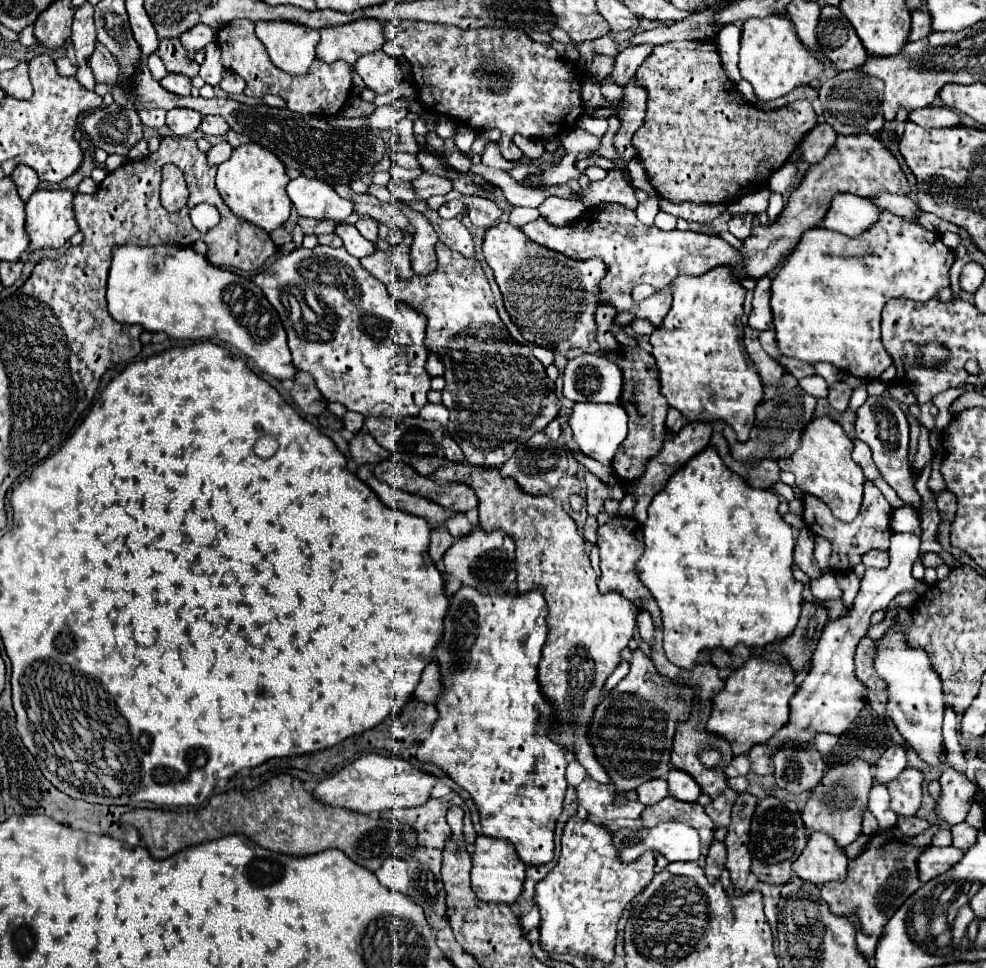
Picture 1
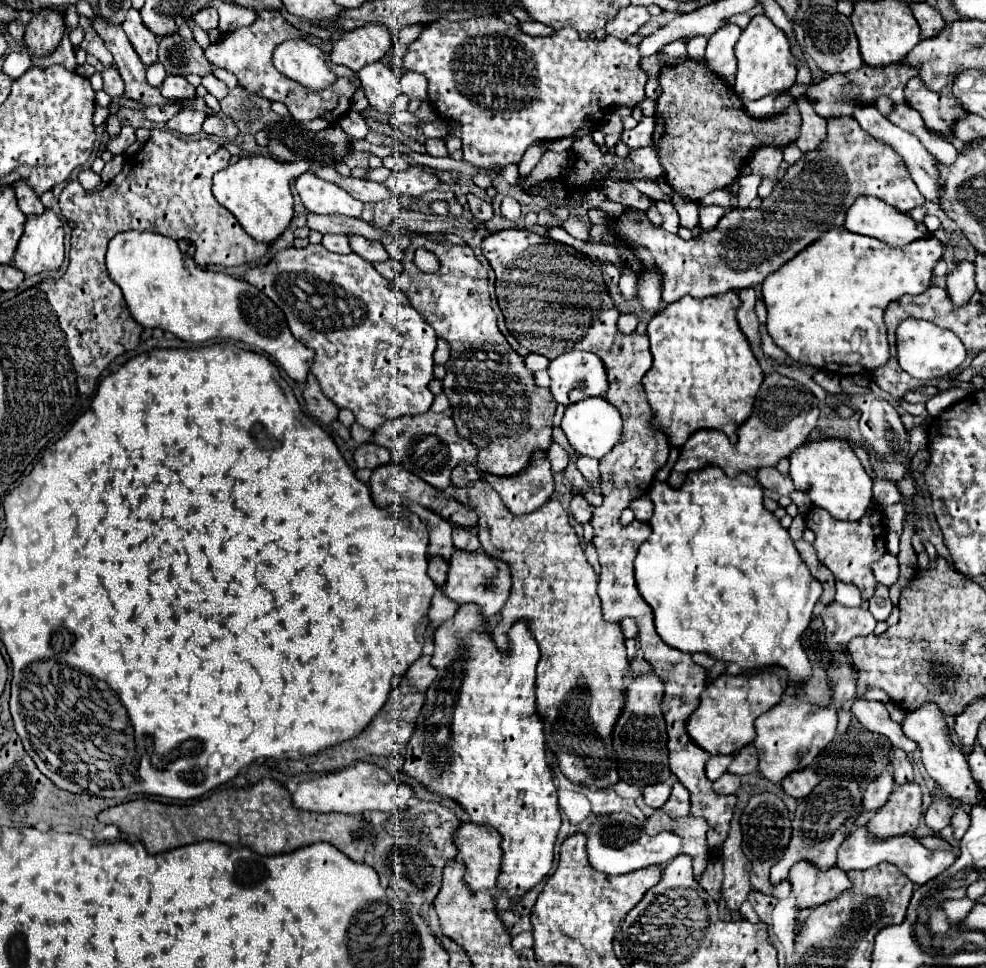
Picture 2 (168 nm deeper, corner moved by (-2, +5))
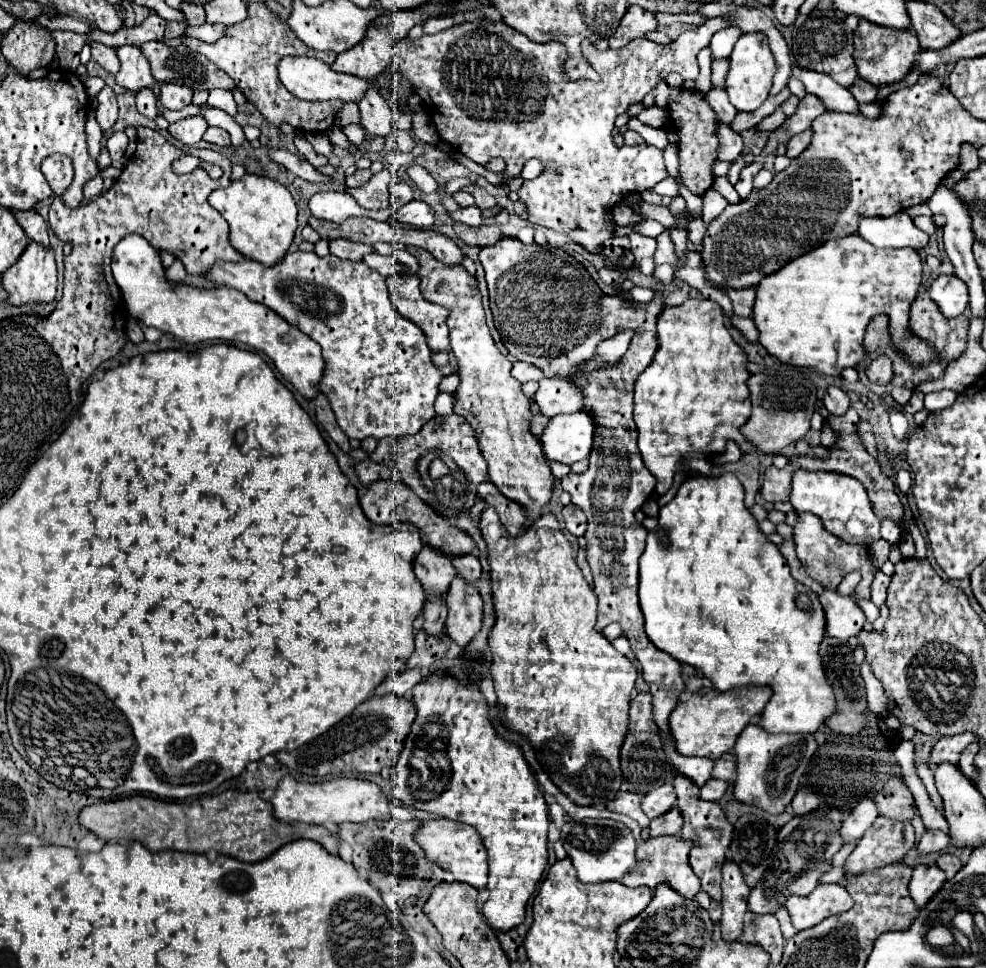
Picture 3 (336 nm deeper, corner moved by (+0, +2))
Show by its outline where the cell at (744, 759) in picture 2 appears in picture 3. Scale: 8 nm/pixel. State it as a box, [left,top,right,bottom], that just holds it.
[711,755,735,781]

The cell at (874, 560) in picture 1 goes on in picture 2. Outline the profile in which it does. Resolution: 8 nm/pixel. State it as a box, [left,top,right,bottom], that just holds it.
[873,552,899,586]

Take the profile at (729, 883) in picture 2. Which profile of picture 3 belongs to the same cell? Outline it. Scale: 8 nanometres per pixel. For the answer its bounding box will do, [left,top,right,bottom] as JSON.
[719,861,749,941]

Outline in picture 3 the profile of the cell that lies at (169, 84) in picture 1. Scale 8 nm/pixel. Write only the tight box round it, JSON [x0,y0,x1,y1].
[161,83,193,111]

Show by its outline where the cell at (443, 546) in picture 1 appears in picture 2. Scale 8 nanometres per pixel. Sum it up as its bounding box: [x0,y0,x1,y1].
[429,556,447,586]

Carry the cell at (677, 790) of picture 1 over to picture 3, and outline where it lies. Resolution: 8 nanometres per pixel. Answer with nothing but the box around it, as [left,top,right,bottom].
[649,807,683,837]

